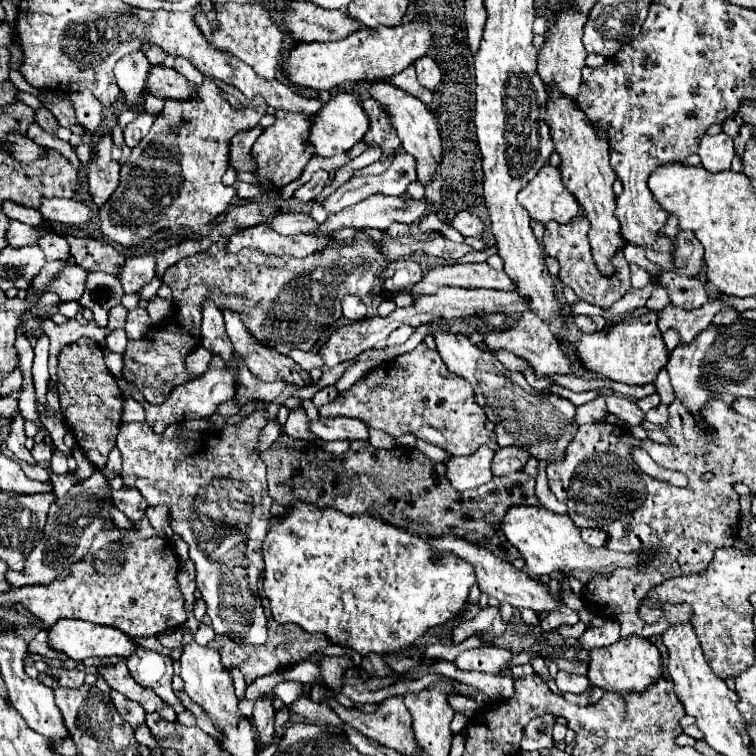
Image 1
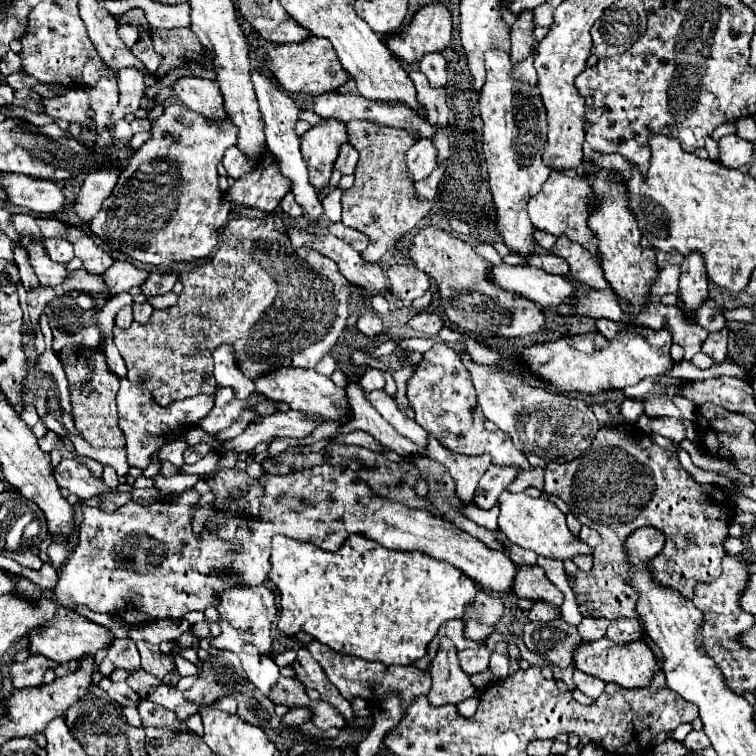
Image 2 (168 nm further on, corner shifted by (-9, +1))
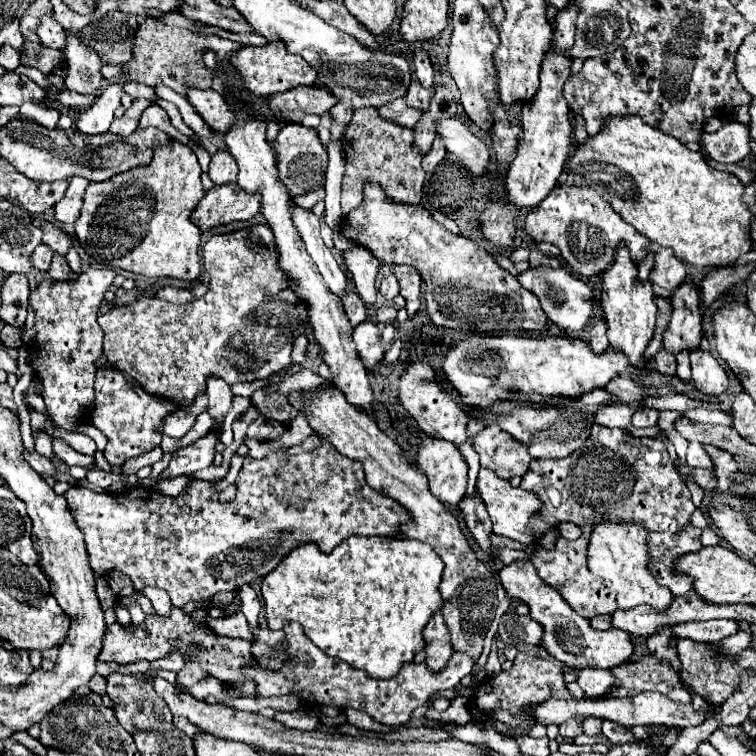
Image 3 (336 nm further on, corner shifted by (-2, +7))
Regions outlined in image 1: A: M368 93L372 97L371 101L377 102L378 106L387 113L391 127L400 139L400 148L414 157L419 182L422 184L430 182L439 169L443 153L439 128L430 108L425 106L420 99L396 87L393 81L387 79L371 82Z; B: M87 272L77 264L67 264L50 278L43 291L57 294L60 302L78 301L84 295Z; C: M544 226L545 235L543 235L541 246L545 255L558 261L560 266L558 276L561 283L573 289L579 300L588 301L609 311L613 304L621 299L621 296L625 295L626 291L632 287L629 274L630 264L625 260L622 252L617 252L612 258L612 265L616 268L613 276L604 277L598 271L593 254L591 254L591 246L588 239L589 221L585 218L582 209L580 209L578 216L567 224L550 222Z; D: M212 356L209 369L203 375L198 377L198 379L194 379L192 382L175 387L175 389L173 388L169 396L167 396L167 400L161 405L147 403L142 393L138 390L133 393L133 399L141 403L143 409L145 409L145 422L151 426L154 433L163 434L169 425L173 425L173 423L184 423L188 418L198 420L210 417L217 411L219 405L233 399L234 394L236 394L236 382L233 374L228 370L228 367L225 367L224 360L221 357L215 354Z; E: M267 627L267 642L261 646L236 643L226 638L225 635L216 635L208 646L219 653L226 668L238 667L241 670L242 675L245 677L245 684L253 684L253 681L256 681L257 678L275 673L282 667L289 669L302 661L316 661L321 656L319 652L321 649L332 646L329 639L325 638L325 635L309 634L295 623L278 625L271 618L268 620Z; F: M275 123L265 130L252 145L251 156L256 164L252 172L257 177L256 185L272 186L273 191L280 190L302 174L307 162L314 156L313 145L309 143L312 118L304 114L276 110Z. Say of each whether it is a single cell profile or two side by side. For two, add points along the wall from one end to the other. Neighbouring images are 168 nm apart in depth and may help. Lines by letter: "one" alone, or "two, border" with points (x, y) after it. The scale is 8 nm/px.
A: one
B: one
C: one
D: one
E: one
F: one

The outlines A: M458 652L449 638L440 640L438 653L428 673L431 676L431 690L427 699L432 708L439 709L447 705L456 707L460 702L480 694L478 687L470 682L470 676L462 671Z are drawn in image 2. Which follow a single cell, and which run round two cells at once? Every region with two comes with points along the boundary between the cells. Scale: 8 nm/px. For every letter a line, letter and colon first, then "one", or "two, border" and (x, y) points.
A: one

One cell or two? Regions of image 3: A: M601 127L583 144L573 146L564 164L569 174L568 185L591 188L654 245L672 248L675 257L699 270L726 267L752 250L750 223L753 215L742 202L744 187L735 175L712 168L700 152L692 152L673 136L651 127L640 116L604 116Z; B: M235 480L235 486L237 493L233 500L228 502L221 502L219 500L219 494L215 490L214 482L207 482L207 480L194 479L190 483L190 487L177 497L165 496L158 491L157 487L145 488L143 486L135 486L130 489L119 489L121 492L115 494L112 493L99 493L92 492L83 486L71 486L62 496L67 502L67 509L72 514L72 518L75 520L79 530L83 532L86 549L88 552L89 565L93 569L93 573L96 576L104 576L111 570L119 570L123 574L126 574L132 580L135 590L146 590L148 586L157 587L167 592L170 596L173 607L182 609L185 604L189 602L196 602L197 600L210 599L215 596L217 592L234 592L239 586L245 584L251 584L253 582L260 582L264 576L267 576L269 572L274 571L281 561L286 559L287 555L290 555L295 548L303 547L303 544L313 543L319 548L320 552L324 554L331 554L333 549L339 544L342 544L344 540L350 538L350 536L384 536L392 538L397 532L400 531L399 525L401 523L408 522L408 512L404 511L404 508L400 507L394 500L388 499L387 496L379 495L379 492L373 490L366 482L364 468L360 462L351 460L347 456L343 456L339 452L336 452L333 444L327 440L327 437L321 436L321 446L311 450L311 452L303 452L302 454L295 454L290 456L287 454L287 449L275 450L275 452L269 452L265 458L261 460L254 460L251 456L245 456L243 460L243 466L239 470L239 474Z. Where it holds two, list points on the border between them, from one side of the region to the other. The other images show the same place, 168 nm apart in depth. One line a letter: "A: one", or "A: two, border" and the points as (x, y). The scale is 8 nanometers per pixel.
A: one
B: one

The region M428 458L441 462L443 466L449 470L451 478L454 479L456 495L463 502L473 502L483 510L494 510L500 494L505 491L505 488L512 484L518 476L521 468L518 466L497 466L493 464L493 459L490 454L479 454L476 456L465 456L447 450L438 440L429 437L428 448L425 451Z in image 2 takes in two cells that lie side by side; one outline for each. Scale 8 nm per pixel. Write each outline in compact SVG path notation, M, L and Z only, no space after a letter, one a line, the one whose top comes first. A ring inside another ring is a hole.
M429 437L425 455L428 458L437 460L437 462L441 462L449 470L449 474L451 474L451 478L455 482L456 495L466 503L473 501L480 478L486 473L488 467L493 464L490 454L476 456L458 454L447 450L438 440L431 437Z
M491 464L480 478L472 502L483 510L494 510L500 494L514 482L520 471L521 468L518 466Z

